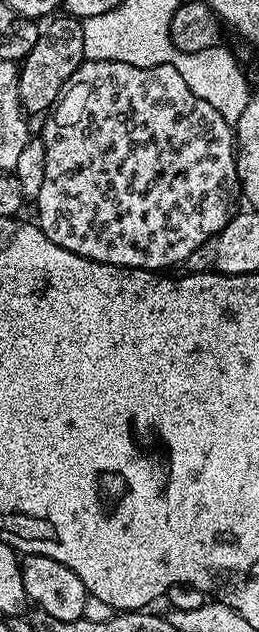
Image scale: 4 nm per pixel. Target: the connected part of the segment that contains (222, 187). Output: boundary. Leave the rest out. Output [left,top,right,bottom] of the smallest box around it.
[36,59,240,270]

